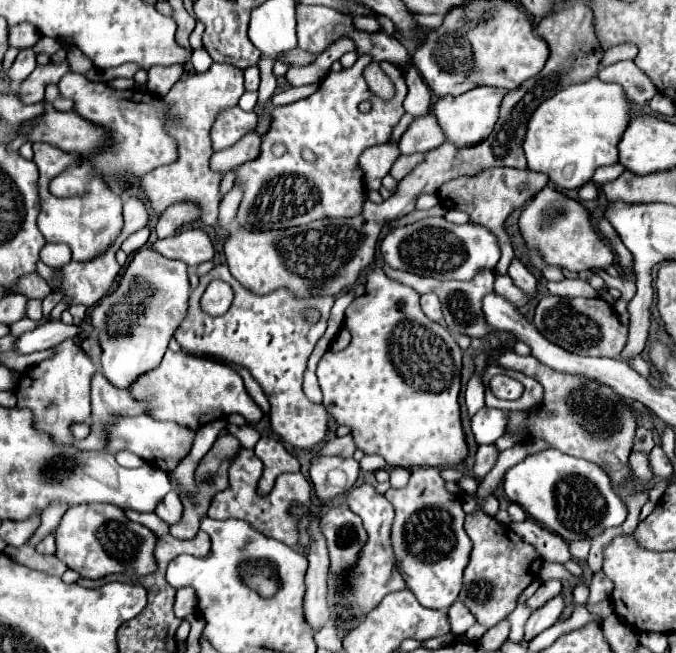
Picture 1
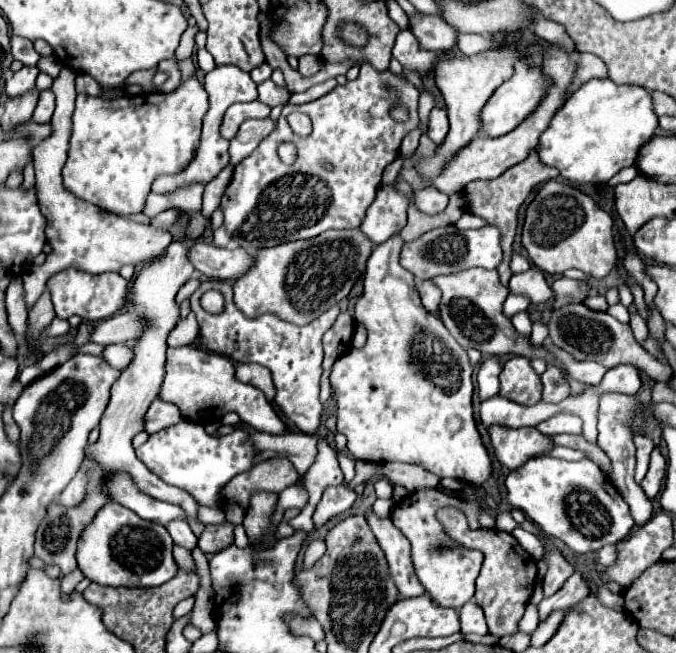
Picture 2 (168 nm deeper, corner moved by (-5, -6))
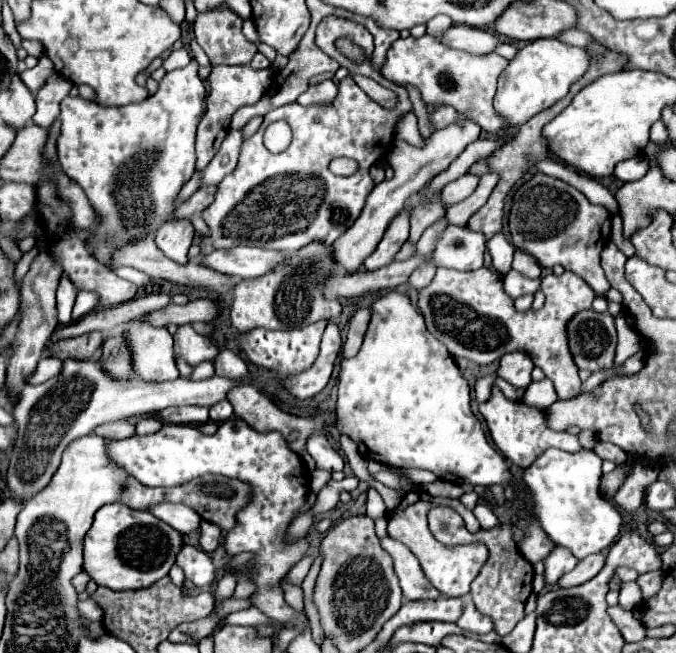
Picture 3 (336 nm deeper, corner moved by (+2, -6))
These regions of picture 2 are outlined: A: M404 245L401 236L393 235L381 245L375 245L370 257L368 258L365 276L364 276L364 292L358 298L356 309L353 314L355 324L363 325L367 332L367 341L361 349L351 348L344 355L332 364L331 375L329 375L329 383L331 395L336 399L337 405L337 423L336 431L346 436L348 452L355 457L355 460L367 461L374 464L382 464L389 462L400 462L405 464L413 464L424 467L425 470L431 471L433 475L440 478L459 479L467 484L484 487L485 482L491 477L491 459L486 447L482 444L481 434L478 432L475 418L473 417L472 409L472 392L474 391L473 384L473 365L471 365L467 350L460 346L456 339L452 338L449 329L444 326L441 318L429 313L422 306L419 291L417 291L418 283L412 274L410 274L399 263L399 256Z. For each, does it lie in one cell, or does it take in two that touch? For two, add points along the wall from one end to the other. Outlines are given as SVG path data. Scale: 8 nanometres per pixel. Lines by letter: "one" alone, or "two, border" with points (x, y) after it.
A: one

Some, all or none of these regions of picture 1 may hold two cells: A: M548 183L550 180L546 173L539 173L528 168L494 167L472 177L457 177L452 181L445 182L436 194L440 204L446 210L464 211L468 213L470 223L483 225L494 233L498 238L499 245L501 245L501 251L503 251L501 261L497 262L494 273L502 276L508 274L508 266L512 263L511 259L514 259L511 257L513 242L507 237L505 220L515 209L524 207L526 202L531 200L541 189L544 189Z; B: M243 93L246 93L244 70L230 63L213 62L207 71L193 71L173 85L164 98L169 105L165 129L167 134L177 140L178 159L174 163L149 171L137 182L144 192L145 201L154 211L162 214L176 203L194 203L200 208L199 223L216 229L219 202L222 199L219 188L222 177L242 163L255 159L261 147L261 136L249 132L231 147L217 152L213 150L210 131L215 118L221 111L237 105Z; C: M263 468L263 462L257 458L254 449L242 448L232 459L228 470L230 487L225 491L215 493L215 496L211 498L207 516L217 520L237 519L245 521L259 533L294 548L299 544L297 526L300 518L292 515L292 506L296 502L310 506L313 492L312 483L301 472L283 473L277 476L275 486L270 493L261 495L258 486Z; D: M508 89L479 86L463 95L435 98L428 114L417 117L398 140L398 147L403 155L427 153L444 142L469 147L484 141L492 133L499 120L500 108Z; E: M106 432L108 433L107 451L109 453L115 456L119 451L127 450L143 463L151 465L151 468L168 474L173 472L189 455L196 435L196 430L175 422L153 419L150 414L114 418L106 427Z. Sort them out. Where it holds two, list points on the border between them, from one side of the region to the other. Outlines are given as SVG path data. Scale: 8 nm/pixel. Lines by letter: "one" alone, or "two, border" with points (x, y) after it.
A: one
B: two, border (214, 152), (210, 157), (209, 166), (222, 176)
C: one
D: two, border (431, 110), (445, 134), (446, 141)
E: one

